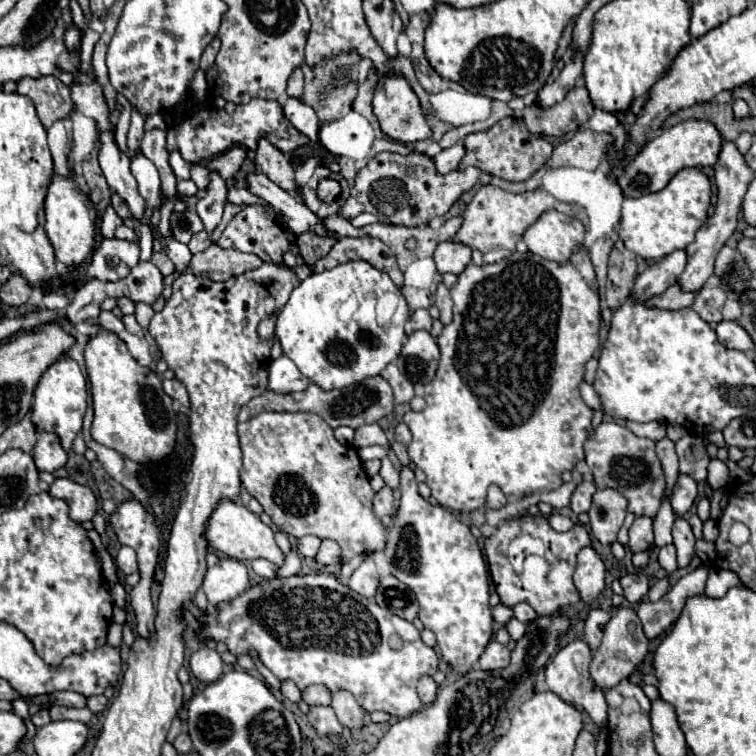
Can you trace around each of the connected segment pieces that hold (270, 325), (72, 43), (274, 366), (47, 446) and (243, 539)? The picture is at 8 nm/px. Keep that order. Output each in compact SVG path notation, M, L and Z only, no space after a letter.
M273 314L273 316L269 316L267 320L261 320L261 322L259 322L257 332L259 332L259 336L261 336L263 340L271 340L271 338L273 338L273 334L275 334L275 332L273 332L273 330L275 330L275 318L277 318L277 316Z
M71 26L71 28L65 32L65 44L67 44L69 50L73 50L73 48L79 46L79 42L81 42L81 30L79 30L77 26Z
M281 356L269 364L269 376L267 376L267 390L275 394L291 394L301 392L309 386L309 380L295 368L295 364Z
M43 432L37 436L37 444L31 452L35 466L39 472L55 472L65 466L67 452L61 448L59 438L55 434Z
M227 498L215 506L213 514L209 516L209 520L205 524L203 536L211 548L223 552L229 558L237 558L241 562L255 560L255 558L267 558L267 560L275 562L277 566L281 566L285 562L285 556L273 538L273 530L267 524L263 524L257 514L247 510L247 506L233 502L233 500L227 500Z

